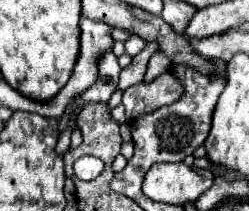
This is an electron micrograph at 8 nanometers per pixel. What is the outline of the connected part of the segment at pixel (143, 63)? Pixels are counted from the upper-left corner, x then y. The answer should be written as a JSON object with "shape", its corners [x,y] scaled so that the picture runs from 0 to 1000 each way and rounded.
{"shape":[[[594,194],[586,223],[538,270],[538,289],[522,299],[522,318],[490,336],[490,374],[482,374],[482,412],[474,412],[474,422],[514,422],[522,403],[562,393],[562,384],[578,374],[578,355],[586,355],[594,289],[602,289],[602,270],[610,270],[627,242],[635,242],[635,204]]]}

